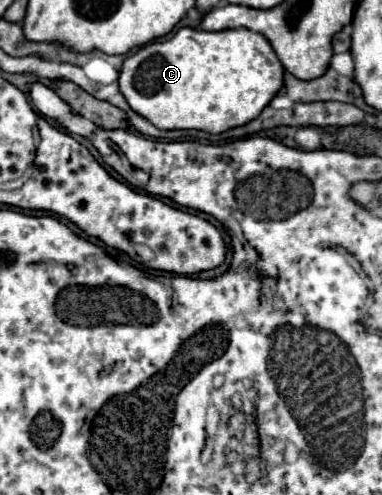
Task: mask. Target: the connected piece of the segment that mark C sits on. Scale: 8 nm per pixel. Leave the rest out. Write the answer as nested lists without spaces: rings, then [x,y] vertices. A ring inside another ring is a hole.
[[[180,28],[172,38],[150,42],[128,56],[122,64],[118,84],[130,108],[160,130],[194,128],[208,134],[220,134],[254,120],[278,94],[278,90],[282,88],[282,78],[284,68],[270,42],[254,30],[228,28],[206,32],[200,28]]]

